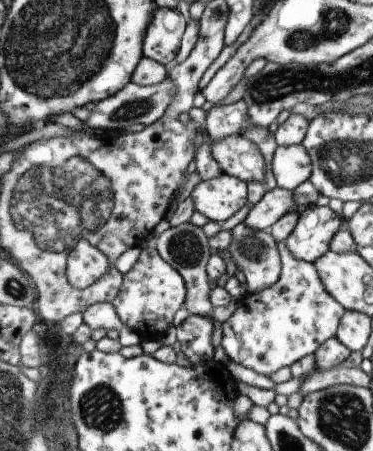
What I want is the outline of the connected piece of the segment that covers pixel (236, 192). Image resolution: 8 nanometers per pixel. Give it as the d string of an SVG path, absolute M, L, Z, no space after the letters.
M225 173L201 181L191 192L194 212L220 224L245 206L246 198L247 184Z

